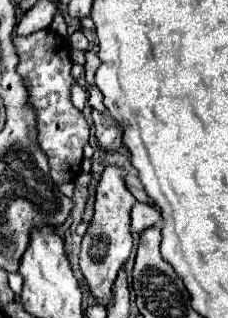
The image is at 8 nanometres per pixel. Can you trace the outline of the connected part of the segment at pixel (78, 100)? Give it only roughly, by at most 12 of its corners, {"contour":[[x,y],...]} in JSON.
{"contour":[[77,82],[71,89],[73,105],[82,111],[88,94]]}

